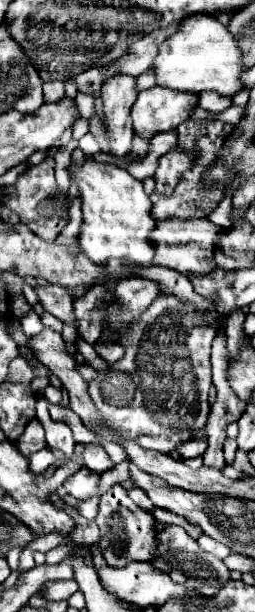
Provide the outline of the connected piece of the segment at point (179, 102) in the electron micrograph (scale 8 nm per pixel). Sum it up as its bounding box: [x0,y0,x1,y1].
[132,87,198,139]

